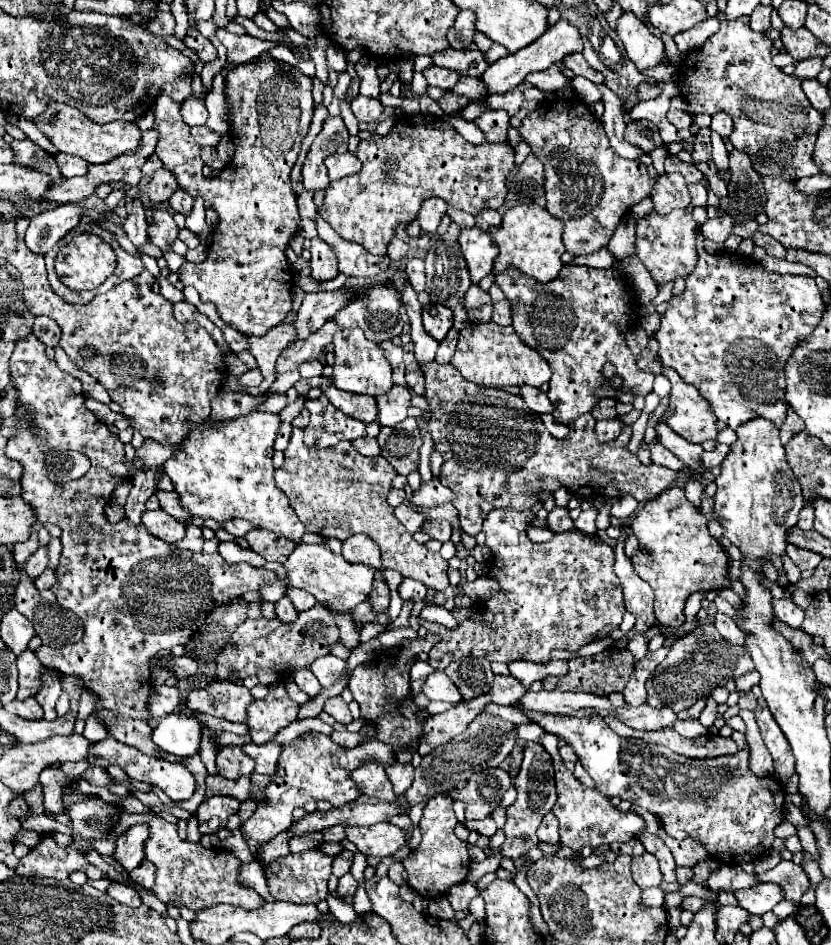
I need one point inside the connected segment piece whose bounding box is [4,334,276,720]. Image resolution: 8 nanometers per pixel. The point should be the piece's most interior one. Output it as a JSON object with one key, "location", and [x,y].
{"location":[137,595]}

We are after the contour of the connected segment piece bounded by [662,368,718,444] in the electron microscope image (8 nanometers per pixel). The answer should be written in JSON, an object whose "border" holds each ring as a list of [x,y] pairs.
{"border":[[[662,368],[662,374],[672,382],[672,394],[670,394],[670,406],[662,414],[666,424],[686,438],[692,444],[702,444],[706,440],[716,440],[718,426],[716,416],[712,410],[708,410],[708,402],[700,398],[698,390],[690,384],[686,384],[680,374],[672,368]]]}

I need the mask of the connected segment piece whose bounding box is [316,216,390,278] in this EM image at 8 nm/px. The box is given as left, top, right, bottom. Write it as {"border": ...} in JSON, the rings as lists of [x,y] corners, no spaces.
{"border":[[[320,216],[316,220],[316,228],[318,228],[318,238],[328,242],[336,250],[338,268],[342,274],[354,278],[372,278],[378,272],[388,270],[390,264],[388,256],[372,256],[360,244],[340,238]]]}

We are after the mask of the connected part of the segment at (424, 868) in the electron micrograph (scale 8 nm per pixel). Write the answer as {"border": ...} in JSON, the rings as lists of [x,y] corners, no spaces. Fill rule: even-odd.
{"border":[[[436,794],[428,800],[424,808],[424,816],[420,820],[422,830],[422,842],[416,850],[412,850],[404,860],[404,868],[408,874],[408,886],[416,890],[422,898],[436,898],[448,892],[450,886],[460,884],[466,880],[470,856],[468,856],[468,844],[456,838],[454,826],[458,824],[454,810],[452,810],[452,798],[446,794]]]}

